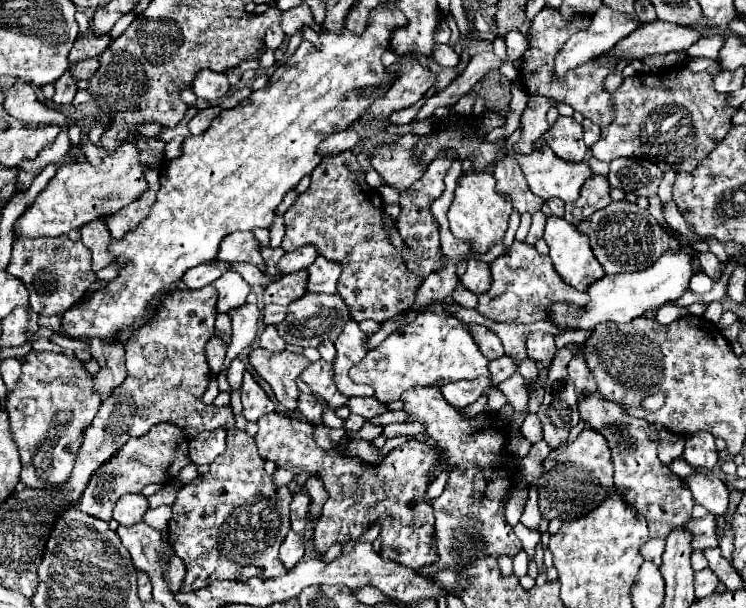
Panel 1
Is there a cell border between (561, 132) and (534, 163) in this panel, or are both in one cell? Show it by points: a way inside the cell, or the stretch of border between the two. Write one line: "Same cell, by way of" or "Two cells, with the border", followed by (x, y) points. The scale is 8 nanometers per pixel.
Two cells, with the border (535, 150), (548, 146), (560, 159), (572, 163), (579, 163), (585, 160)

